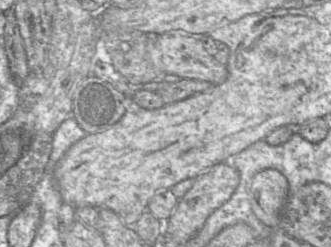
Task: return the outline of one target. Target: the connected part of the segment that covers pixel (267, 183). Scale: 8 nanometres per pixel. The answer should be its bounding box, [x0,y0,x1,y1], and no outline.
[250,169,289,227]

